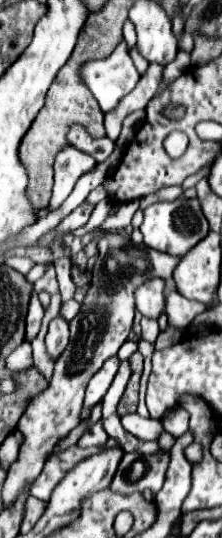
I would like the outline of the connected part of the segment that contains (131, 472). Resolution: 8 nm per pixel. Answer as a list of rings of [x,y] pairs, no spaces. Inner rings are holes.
[[[159,450],[157,454],[125,454],[109,488],[121,494],[147,490],[157,494],[163,486],[169,460],[169,450]]]

